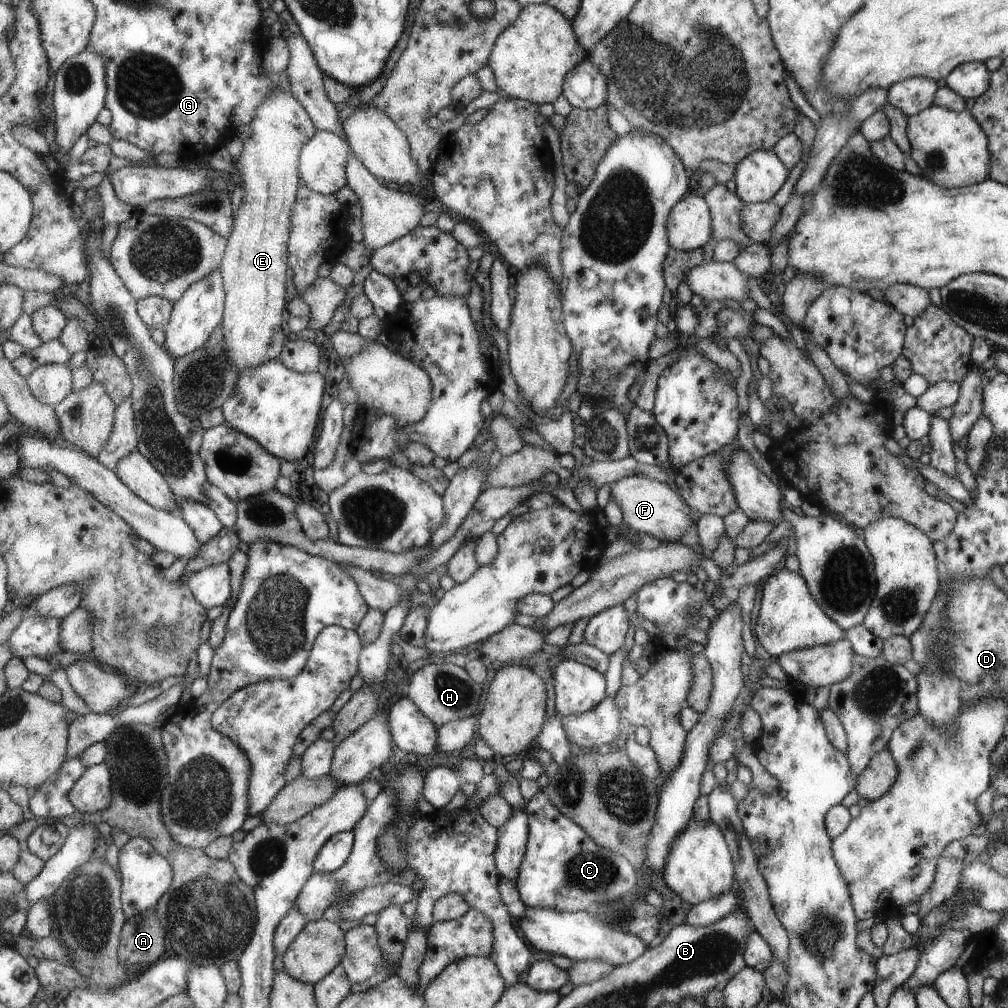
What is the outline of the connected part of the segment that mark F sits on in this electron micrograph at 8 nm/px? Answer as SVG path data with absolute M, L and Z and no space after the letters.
M640 476L620 478L611 485L610 498L622 511L622 522L631 531L645 532L658 538L661 543L678 542L687 532L687 528L697 522L699 514L673 491L667 483L651 480Z

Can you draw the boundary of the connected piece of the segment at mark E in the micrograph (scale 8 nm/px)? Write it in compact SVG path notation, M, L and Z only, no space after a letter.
M276 84L270 95L258 107L258 114L252 120L251 135L243 140L243 152L238 160L233 161L242 174L245 190L241 205L236 211L235 228L228 238L226 254L221 270L226 286L226 307L222 325L226 336L226 353L234 365L234 371L240 376L263 363L279 360L286 347L287 334L283 328L287 302L287 278L289 278L288 258L289 240L293 226L292 216L298 198L298 190L303 185L299 178L299 161L303 147L317 134L316 124L310 112L291 94L289 88L277 90Z

